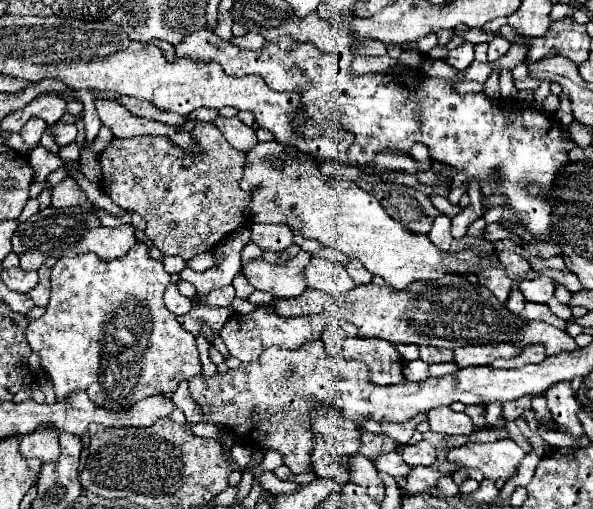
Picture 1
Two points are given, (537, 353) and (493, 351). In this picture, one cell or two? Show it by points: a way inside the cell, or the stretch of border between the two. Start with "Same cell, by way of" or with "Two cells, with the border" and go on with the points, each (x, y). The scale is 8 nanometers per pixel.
Two cells, with the border (492, 364), (495, 360), (498, 360), (499, 358), (501, 358), (501, 360), (506, 360), (511, 359), (512, 357), (517, 357), (523, 351), (523, 348)

